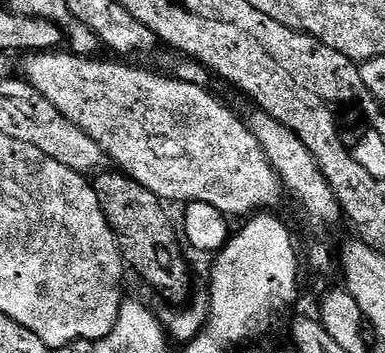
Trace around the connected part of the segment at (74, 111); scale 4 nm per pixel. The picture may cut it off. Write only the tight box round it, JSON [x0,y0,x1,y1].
[36,51,284,217]

